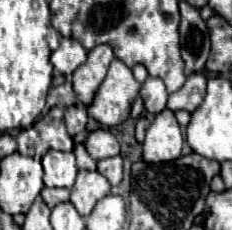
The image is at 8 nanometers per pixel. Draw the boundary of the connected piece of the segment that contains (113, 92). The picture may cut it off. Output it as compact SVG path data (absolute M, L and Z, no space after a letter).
M114 59L106 79L88 105L88 115L106 127L122 125L130 115L130 107L138 97L140 87L142 85L134 79L132 69L120 59Z

